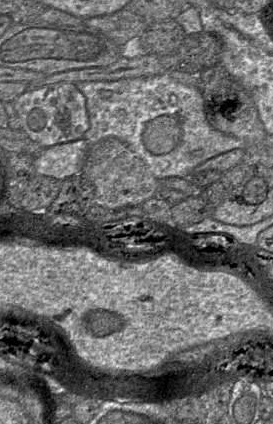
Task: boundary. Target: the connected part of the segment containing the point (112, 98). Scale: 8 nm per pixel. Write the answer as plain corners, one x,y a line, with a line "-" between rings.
167,72
117,81
82,81
75,85
86,98
90,126
83,139
89,144
89,149
105,138
117,138
128,145
158,181
166,178
189,178
197,166
211,158
238,148
244,151
241,140
210,125
199,88
180,83

